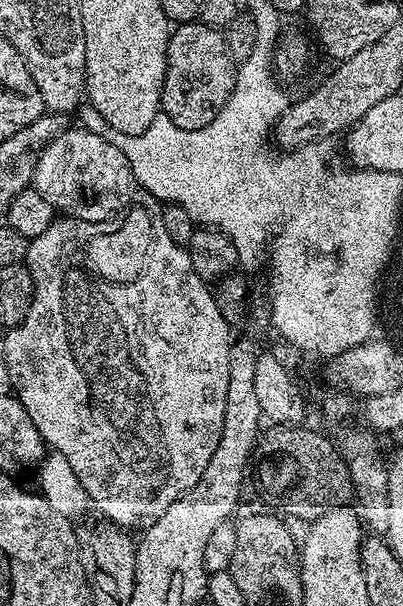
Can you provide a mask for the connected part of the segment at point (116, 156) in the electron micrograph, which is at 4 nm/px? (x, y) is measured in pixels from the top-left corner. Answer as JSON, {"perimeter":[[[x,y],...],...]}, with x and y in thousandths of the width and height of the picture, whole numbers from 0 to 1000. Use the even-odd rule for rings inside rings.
{"perimeter":[[[161,211],[97,254],[87,272],[82,310],[136,340],[149,355],[189,360],[203,366],[266,366],[325,327],[325,307],[337,305],[320,264],[310,264],[310,251],[290,244],[290,238],[270,238],[246,221],[203,211]]]}

